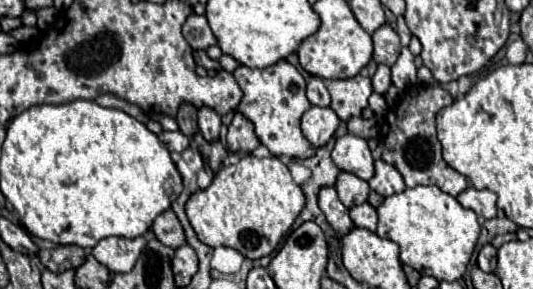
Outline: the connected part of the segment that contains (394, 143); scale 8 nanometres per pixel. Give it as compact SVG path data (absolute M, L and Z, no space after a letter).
M420 83L420 85L408 87L404 91L398 107L388 113L384 125L380 127L380 141L384 145L382 159L400 171L400 175L404 177L408 187L436 185L452 197L458 197L462 191L466 191L466 187L468 187L466 177L446 165L446 161L442 159L442 145L436 139L434 117L442 107L448 107L452 103L454 103L454 99L440 85L422 85Z

